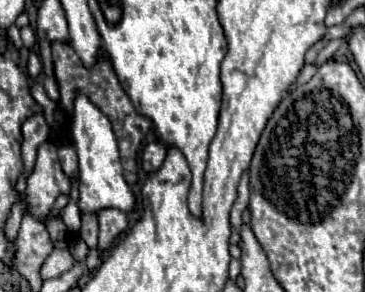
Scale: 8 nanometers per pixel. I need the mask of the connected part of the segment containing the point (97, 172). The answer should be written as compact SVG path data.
M82 94L76 96L74 102L74 116L70 128L74 148L80 162L80 176L78 176L78 208L80 214L98 214L104 208L116 208L120 212L134 212L136 210L136 196L132 194L130 186L124 180L120 154L116 136L112 132L110 120Z

